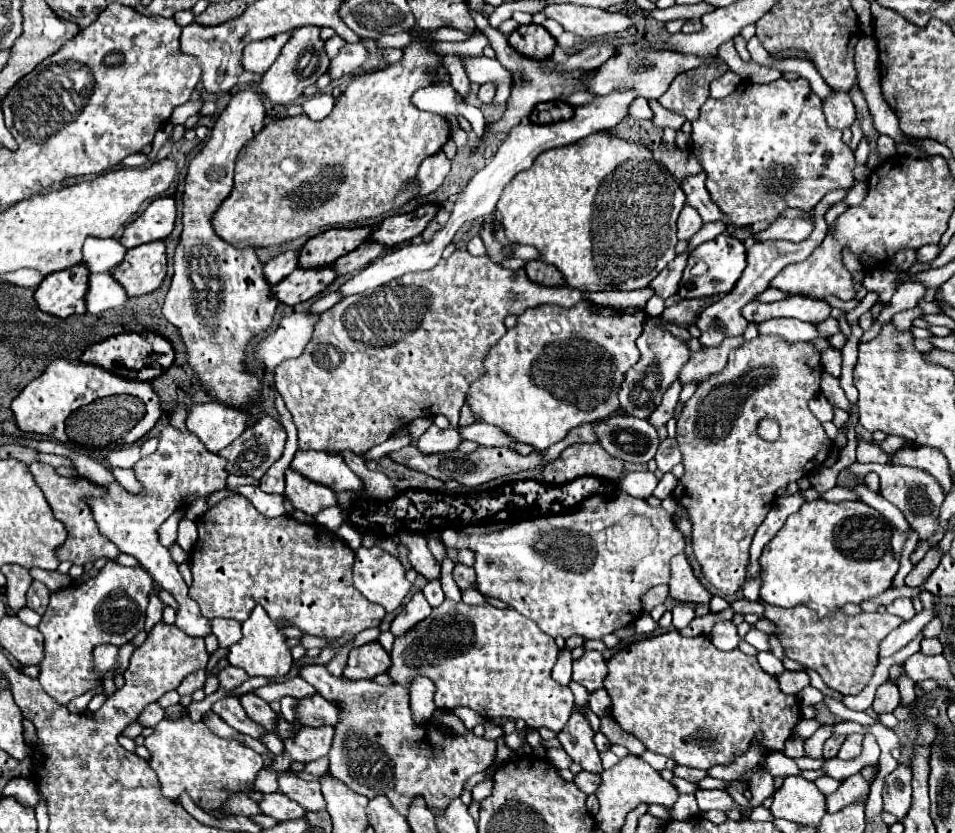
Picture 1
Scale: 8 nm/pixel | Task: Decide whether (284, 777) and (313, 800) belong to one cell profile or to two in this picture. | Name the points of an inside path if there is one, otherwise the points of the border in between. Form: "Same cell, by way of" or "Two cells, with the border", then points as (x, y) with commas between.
Same cell, by way of (298, 786)

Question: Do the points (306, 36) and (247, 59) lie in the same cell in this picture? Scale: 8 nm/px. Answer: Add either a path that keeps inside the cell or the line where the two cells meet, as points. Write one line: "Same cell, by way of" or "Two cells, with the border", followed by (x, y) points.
Two cells, with the border (259, 79), (275, 62), (281, 49), (291, 38), (293, 30)

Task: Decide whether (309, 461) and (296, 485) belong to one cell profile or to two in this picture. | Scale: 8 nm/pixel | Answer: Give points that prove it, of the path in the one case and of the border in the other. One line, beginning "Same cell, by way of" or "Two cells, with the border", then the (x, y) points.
Two cells, with the border (290, 468), (294, 472), (306, 477), (306, 480), (329, 487), (336, 494)

